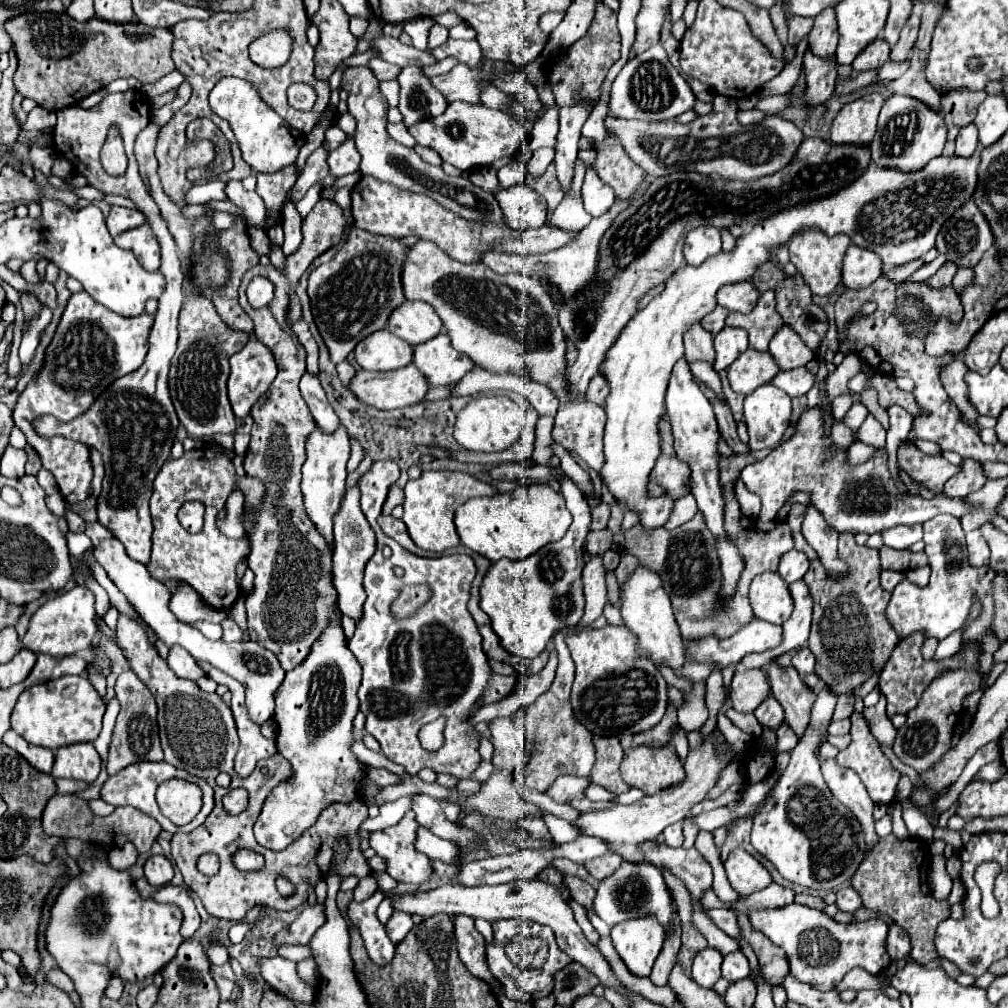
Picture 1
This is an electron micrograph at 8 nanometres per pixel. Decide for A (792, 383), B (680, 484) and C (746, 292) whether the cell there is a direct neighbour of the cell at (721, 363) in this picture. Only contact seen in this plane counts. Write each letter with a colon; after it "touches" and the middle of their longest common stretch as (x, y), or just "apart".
A: apart
B: apart
C: apart

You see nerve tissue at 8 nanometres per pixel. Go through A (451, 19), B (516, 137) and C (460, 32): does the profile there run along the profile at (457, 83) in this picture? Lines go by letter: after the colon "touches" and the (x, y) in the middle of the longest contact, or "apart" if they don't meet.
A: apart
B: touches (464, 102)
C: apart

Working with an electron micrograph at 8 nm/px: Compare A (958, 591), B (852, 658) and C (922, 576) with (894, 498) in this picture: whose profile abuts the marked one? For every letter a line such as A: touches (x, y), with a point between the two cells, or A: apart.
A: touches (939, 514)
B: touches (847, 532)
C: apart

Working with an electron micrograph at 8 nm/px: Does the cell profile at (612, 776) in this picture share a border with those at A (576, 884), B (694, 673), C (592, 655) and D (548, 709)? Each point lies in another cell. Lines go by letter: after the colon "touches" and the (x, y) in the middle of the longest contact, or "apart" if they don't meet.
A: apart
B: apart
C: touches (606, 735)
D: touches (595, 755)

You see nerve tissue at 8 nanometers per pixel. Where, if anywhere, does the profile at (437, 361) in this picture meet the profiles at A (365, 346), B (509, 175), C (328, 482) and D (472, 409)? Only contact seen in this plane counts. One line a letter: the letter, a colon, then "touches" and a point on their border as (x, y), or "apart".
A: touches (412, 353)
B: apart
C: apart
D: apart

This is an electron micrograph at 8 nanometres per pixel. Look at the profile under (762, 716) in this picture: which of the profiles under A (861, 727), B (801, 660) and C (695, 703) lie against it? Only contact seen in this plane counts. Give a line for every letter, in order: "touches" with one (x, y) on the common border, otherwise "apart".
A: apart
B: apart
C: apart

